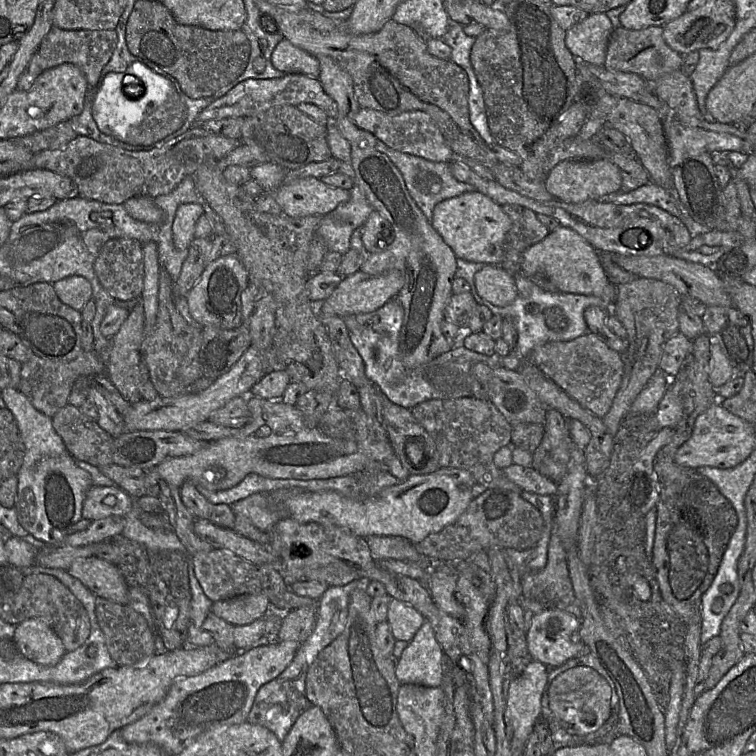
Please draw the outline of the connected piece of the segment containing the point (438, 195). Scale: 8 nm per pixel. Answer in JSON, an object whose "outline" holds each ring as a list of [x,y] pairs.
{"outline":[[[376,141],[375,149],[385,154],[389,160],[398,168],[403,176],[407,190],[415,201],[416,205],[421,209],[427,221],[431,223],[434,207],[441,201],[453,198],[465,192],[474,192],[476,188],[464,182],[456,180],[450,168],[450,163],[433,162],[422,157],[408,153],[402,153],[391,149],[382,141]]]}

